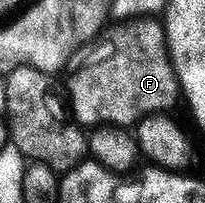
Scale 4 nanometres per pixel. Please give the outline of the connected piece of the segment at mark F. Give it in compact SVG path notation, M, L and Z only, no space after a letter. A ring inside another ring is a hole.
M128 19L123 23L118 23L115 29L113 29L113 27L107 28L105 32L95 37L93 41L89 41L87 45L76 50L70 62L66 64L64 76L66 76L66 89L64 85L64 93L68 98L71 114L74 120L83 127L97 127L100 125L134 127L137 126L143 117L146 117L150 113L160 113L169 110L171 108L169 105L172 104L174 100L179 100L180 97L180 86L178 76L174 70L174 60L170 58L170 46L166 43L166 27L165 24L158 19Z

